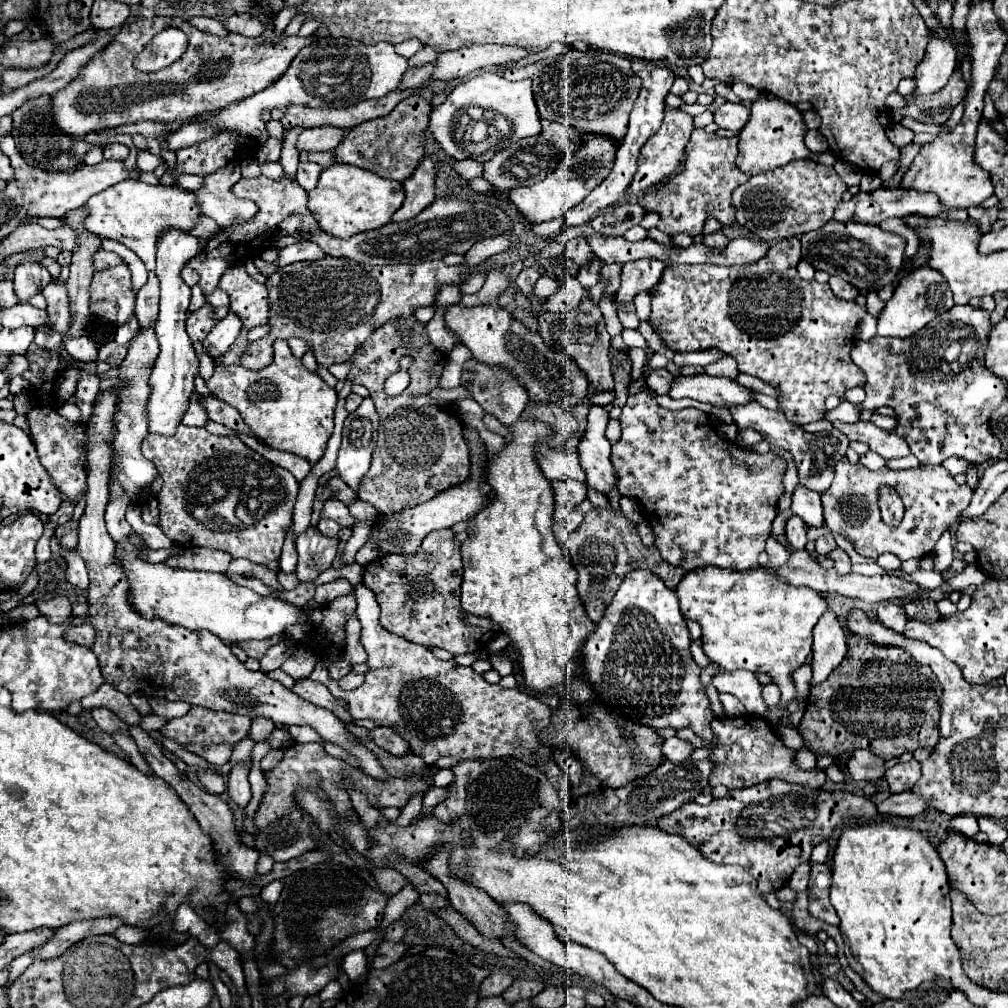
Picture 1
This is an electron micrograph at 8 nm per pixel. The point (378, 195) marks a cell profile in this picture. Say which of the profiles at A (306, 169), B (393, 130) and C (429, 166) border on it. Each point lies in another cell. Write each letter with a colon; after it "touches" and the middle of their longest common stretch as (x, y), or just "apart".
A: touches (317, 182)
B: touches (370, 171)
C: touches (402, 203)

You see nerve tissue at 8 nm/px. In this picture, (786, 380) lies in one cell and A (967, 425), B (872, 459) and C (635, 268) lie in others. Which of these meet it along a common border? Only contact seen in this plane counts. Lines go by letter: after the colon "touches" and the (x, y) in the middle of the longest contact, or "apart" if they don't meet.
A: touches (857, 365)
B: apart
C: touches (660, 276)

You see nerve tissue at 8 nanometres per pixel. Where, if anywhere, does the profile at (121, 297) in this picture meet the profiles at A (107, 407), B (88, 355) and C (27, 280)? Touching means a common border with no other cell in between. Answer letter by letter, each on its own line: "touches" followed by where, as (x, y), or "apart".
A: apart
B: apart
C: apart

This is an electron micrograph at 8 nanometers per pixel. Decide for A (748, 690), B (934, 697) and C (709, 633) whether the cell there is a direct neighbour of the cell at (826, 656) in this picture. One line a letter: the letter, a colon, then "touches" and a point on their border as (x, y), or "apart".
A: apart
B: touches (836, 665)
C: touches (812, 634)

